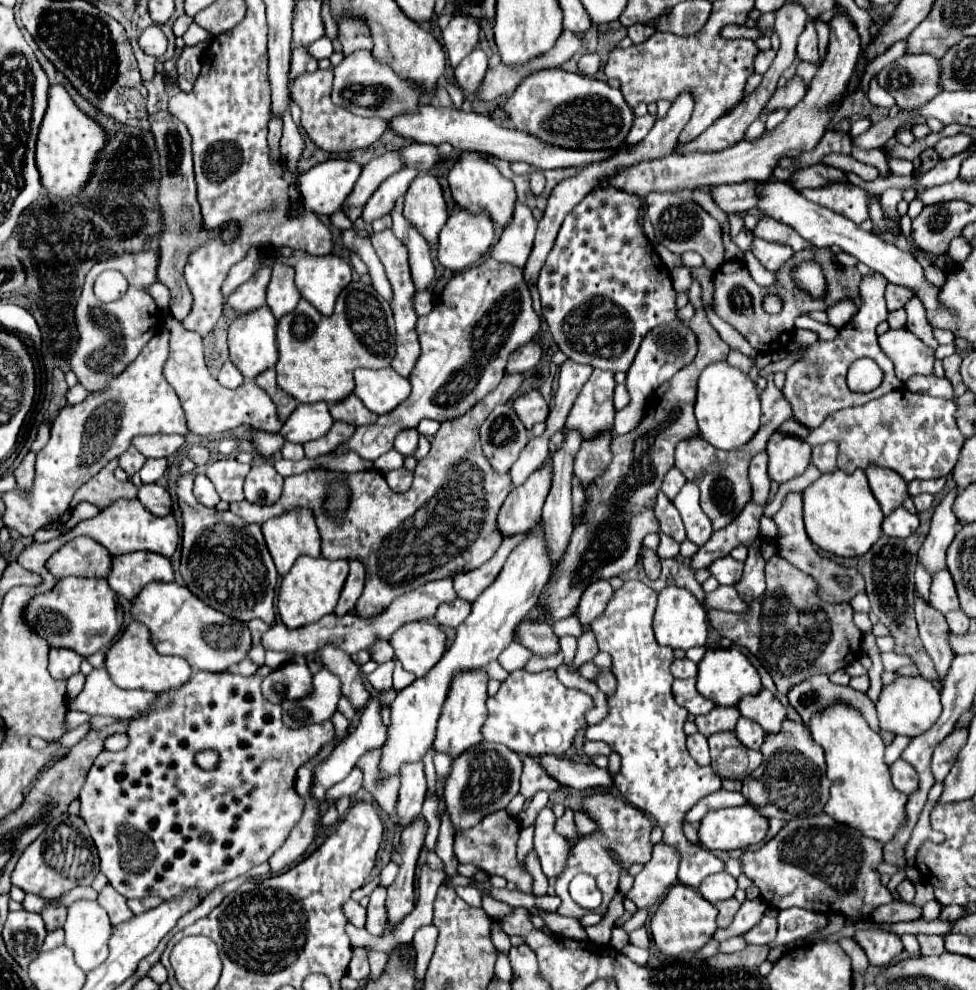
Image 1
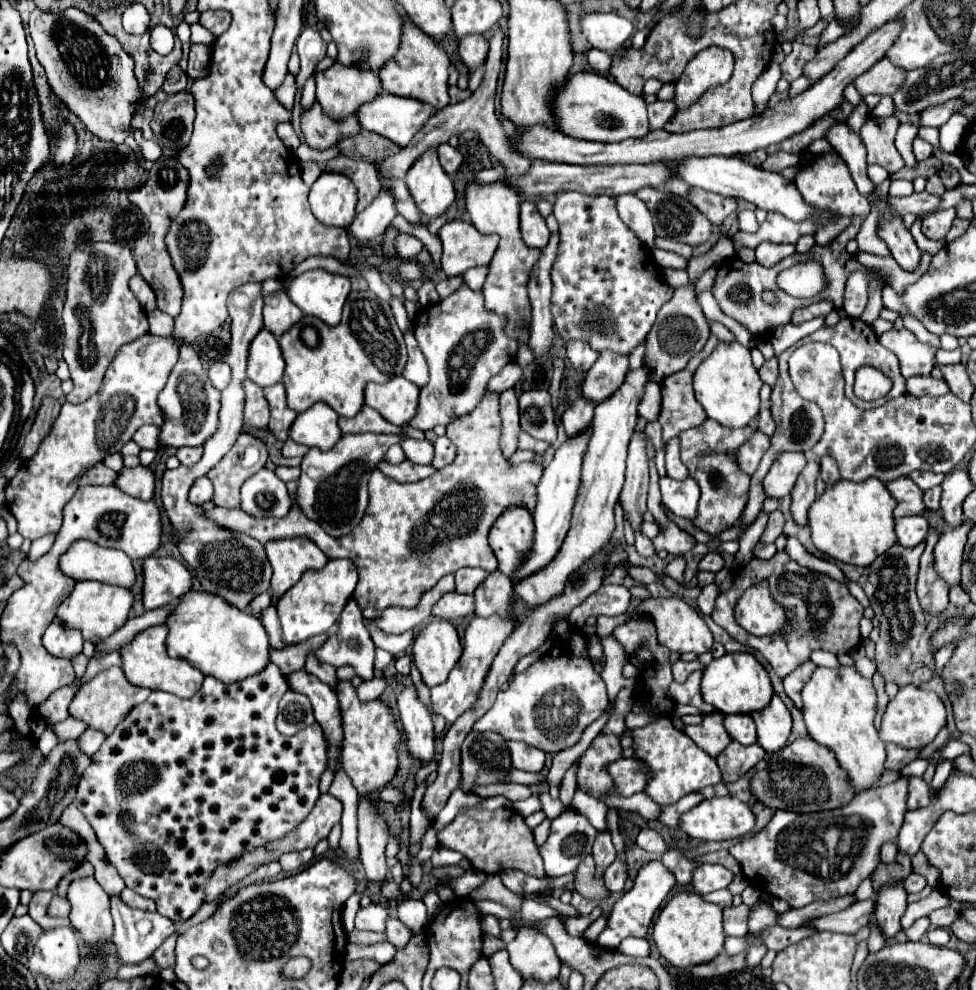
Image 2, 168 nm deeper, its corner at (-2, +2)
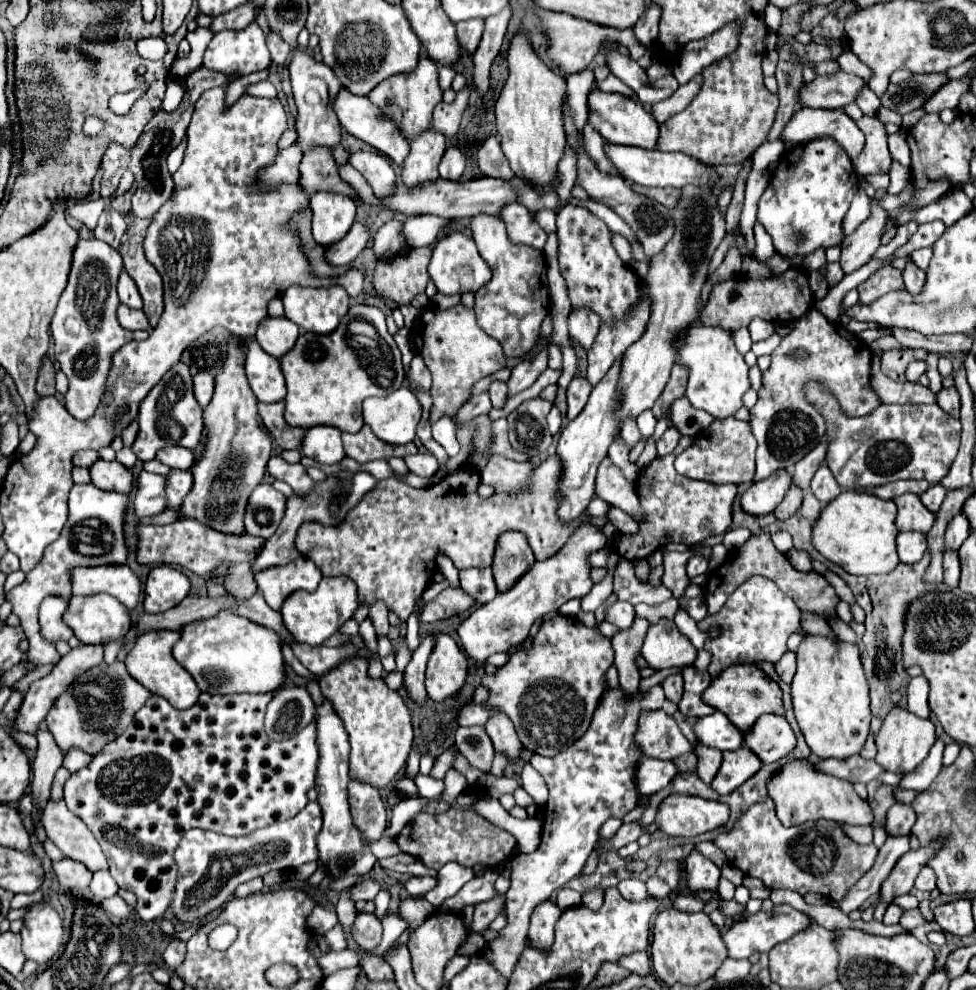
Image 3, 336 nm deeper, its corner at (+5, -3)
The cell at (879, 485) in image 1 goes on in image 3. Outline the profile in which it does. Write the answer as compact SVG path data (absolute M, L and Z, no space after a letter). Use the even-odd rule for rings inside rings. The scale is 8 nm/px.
M902 494L894 498L894 504L898 506L898 516L896 516L896 526L900 532L906 530L916 530L922 534L928 534L936 514L930 512L916 494Z

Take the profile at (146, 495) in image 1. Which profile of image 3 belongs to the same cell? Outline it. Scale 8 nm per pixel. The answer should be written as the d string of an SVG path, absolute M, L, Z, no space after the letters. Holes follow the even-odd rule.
M96 460L90 468L90 478L92 484L102 488L102 490L112 490L112 492L124 492L128 494L132 488L132 472L124 468L120 462L106 462L106 460Z

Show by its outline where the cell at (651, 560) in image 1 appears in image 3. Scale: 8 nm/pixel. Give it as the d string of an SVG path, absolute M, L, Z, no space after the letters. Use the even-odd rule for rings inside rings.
M624 418L624 424L622 424L622 432L620 432L620 436L630 444L630 446L634 446L642 436L640 436L640 430L638 430L638 426L636 426L636 418Z

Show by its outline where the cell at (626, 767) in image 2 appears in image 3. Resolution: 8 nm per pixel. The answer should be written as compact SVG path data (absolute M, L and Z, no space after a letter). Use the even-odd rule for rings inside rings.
M642 758L638 766L638 792L656 794L664 790L676 774L678 774L678 766L672 760Z

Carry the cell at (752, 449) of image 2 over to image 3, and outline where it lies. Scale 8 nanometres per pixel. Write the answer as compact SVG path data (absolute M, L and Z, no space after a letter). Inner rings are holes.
M730 416L724 420L714 420L704 432L694 436L692 446L688 446L680 456L676 456L674 466L682 476L696 480L706 480L714 484L750 484L756 472L754 450L756 442L750 424Z

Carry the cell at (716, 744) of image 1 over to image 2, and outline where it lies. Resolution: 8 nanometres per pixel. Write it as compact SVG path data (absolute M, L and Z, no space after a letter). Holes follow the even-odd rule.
M731 741L717 755L717 765L725 783L734 783L745 775L758 762L764 759L765 750L760 745L743 746L737 741Z

